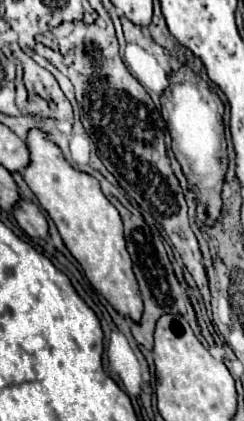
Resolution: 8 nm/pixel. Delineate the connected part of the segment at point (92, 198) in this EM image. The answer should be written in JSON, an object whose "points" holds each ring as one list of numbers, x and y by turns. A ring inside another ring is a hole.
{"points":[[30,131,28,149,30,165,24,169,24,179,32,193,38,197,40,205,56,223,64,245,82,265,92,287,102,293,102,297,116,309,116,313,130,317,134,323,140,323,144,303,136,275,132,271,132,259,126,251,120,213,104,197,98,181,88,173,72,169,62,157,62,151,40,131]]}

